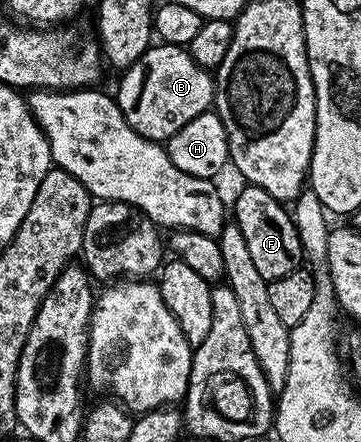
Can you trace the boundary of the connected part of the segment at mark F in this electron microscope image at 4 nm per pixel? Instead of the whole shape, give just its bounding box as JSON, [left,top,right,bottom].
[234,184,305,283]

